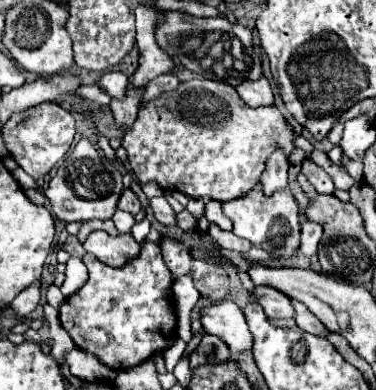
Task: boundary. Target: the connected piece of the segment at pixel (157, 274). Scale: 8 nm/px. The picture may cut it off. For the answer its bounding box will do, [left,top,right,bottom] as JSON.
[60,241,176,371]

